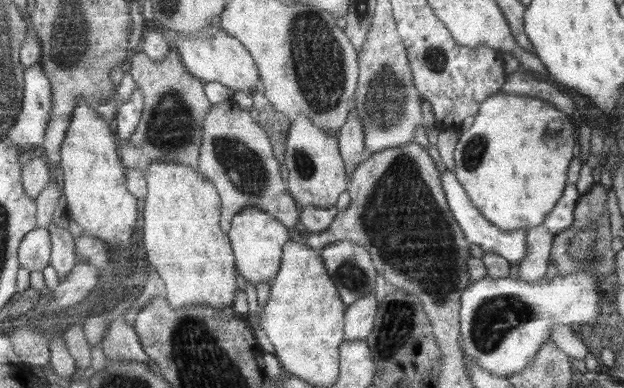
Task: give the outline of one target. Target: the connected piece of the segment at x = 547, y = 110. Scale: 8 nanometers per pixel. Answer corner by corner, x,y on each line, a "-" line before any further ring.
504,92
492,95
480,106
472,126
468,130
459,131
456,176
471,196
472,203
492,225
508,231
539,226
554,209
568,183
566,171
574,159
574,129
569,116
542,99

